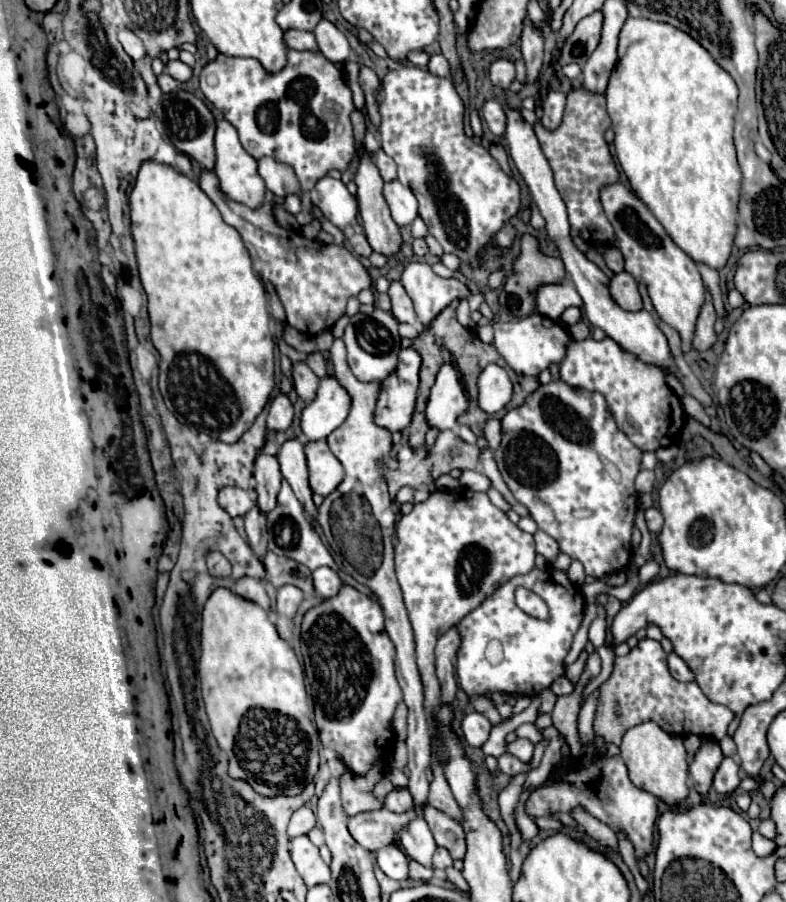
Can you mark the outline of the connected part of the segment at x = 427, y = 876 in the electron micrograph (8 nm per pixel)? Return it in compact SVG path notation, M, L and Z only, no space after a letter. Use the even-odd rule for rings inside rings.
M414 859L410 861L410 879L418 879L418 881L430 881L432 879L432 869L424 867L420 863L416 863Z

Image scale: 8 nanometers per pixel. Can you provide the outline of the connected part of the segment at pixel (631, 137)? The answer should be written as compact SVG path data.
M628 17L622 31L620 31L620 43L618 43L618 63L612 69L608 91L606 91L606 103L608 103L608 115L612 119L612 129L615 137L613 140L615 156L622 171L626 175L630 187L636 191L636 195L648 205L648 209L654 213L654 217L662 223L670 239L696 263L704 263L712 269L722 269L730 257L734 235L738 229L738 215L736 207L740 201L740 167L736 163L736 151L732 141L732 127L734 127L734 115L736 115L736 99L738 99L738 87L734 79L710 57L710 53L694 41L688 33L668 25L668 23L656 23L650 19L632 19Z

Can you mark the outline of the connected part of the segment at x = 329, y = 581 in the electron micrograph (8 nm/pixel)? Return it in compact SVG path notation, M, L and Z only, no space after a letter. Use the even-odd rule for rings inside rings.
M318 567L316 571L312 571L312 581L314 581L316 593L324 599L334 597L338 593L338 589L342 587L340 577L330 567Z

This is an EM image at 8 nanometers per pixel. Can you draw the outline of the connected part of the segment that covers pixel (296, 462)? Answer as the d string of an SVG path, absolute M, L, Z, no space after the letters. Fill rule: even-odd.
M298 439L286 441L278 453L280 469L284 479L290 483L292 491L296 491L296 497L300 503L304 503L304 513L308 523L316 527L316 505L312 501L312 489L308 487L308 469L306 469L306 457L304 457L304 445Z

